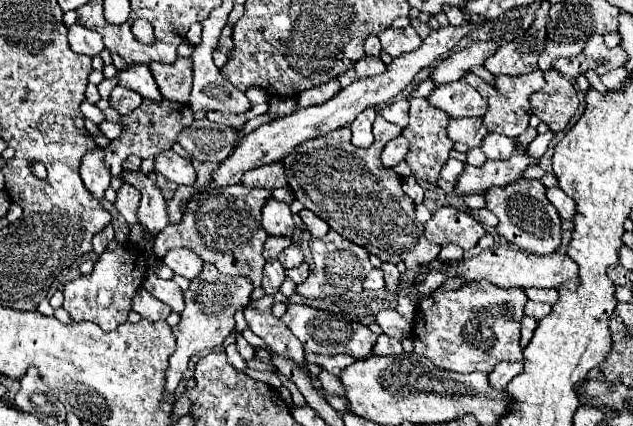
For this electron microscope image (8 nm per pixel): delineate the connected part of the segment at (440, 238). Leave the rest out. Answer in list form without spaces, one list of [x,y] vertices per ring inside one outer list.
[[[453,206],[438,209],[431,219],[424,223],[424,235],[437,245],[453,243],[467,251],[478,244],[485,235],[483,225]]]

